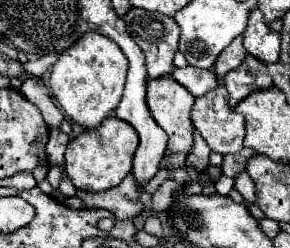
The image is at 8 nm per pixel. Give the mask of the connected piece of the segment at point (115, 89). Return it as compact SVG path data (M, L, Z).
M86 32L76 44L64 50L58 62L52 66L50 88L72 122L78 122L84 128L96 128L116 110L122 98L126 72L128 58L124 52L120 52L118 44L98 32Z

